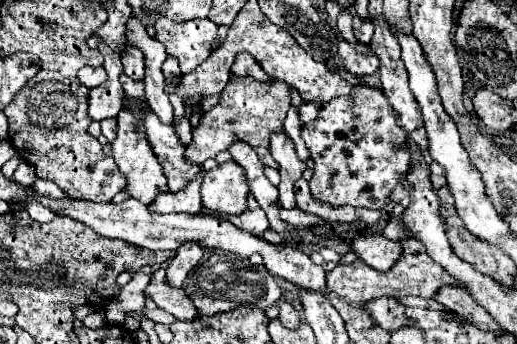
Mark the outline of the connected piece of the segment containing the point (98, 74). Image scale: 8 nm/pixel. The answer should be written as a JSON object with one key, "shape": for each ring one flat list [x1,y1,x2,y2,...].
{"shape":[[84,67,84,69,80,69,80,73,78,73,78,79,80,79,80,83,82,85,86,85,88,89,92,89,92,87,98,87,98,85,102,85,104,81,106,81,106,69,104,67]]}

